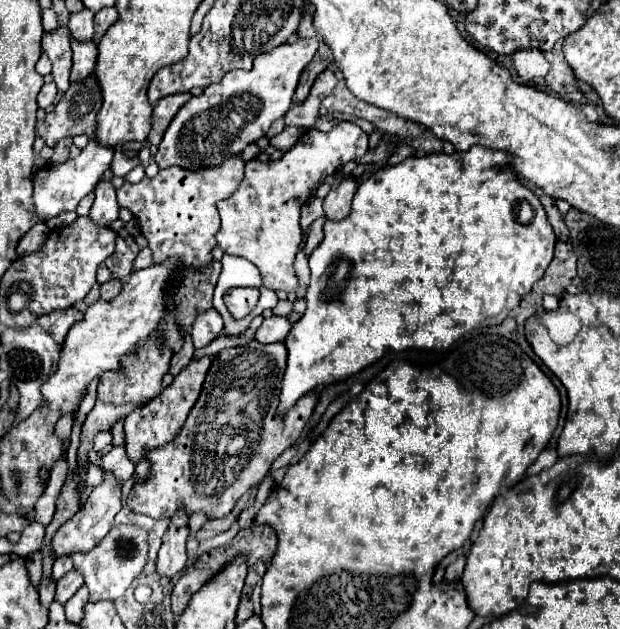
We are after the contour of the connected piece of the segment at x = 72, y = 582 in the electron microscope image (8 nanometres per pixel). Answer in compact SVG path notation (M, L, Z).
M75 568L71 570L71 572L67 572L59 582L57 582L57 594L55 594L55 598L61 602L61 604L65 604L81 586L83 586L83 576L81 576L81 572L77 572Z

